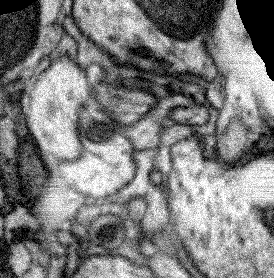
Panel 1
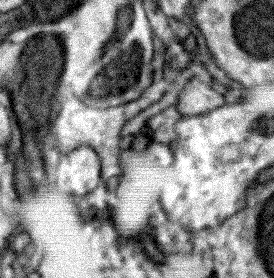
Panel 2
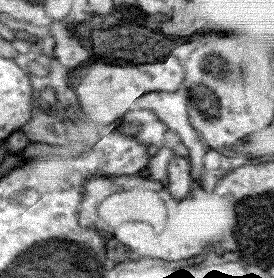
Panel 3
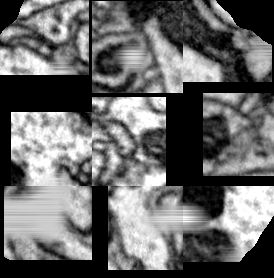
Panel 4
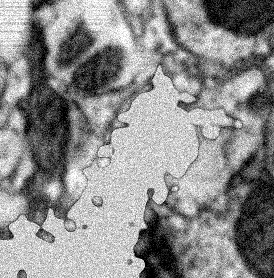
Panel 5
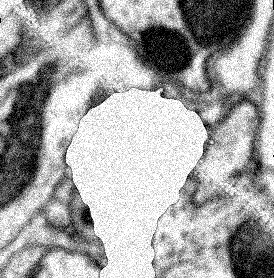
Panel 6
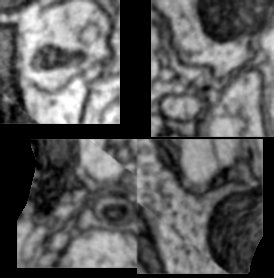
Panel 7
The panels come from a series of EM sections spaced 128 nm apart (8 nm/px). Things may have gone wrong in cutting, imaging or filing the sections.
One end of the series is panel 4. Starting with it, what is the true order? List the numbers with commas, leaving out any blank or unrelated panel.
4, 6, 1, 7, 3, 5, 2

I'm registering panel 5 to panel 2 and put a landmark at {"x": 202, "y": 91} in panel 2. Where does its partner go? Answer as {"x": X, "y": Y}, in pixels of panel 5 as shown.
{"x": 182, "y": 69}

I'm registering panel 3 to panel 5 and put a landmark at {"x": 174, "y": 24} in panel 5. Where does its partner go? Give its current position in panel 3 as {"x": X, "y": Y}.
{"x": 245, "y": 178}

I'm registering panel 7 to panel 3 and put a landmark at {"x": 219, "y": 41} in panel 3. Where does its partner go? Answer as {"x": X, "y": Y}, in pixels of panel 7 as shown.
{"x": 24, "y": 46}

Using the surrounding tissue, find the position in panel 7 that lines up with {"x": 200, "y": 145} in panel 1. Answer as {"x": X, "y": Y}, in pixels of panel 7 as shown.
{"x": 157, "y": 151}

